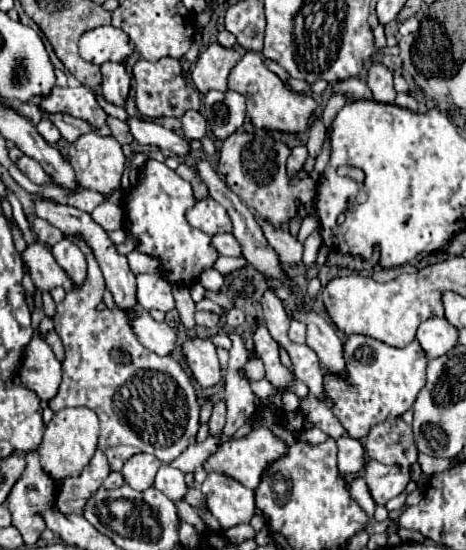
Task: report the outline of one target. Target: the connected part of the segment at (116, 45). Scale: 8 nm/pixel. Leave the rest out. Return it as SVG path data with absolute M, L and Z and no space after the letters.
M113 25L91 29L83 33L79 41L79 55L95 65L103 65L107 61L123 63L133 51L135 45L127 37L127 33Z

